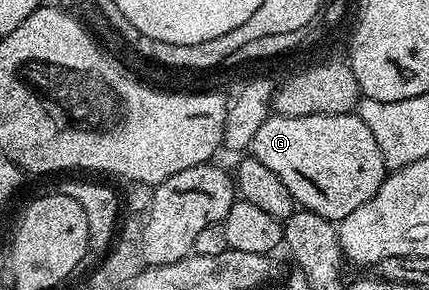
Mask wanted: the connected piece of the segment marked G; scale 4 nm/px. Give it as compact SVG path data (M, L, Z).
M357 113L349 114L317 114L316 116L296 116L289 118L283 114L274 114L260 124L254 137L252 156L260 160L271 172L280 176L284 188L292 192L295 203L303 210L316 212L316 216L324 216L329 222L339 223L348 212L356 212L360 204L368 204L372 196L386 179L387 169L384 156L380 156L380 148L372 137L368 124L358 118Z

